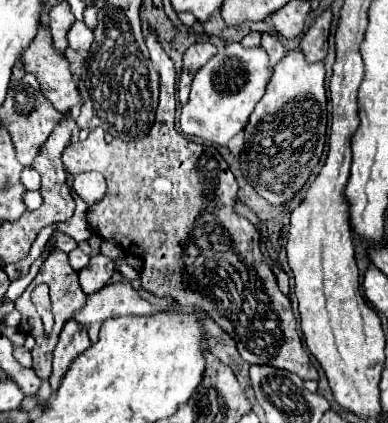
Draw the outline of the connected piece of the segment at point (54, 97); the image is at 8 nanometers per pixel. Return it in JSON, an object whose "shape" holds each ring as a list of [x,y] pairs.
{"shape":[[[40,24],[32,46],[24,50],[24,56],[20,56],[20,60],[24,64],[24,70],[38,78],[42,94],[58,112],[66,114],[74,104],[82,104],[78,86],[72,82],[72,74],[68,70],[68,62],[54,50],[46,26]]]}

